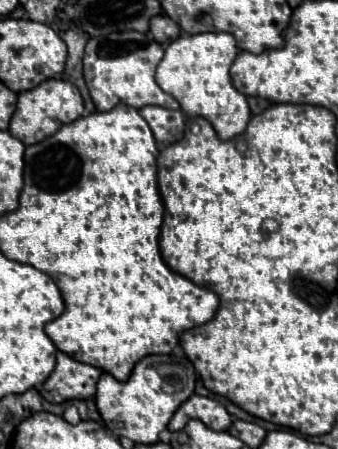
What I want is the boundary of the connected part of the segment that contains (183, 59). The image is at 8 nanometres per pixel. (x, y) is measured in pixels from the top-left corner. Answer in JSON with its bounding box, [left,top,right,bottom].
[155,33,251,139]

